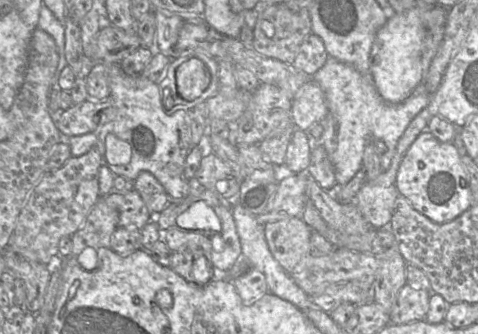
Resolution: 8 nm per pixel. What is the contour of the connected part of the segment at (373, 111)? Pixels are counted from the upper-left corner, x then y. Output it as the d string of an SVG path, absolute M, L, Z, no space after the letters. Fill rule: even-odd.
M329 57L311 79L322 89L328 107L327 115L321 122L323 134L315 140L326 150L334 167L336 183L341 186L346 185L363 166L365 144L373 137L381 139L388 148L381 156L382 170L387 170L396 153L398 140L432 96L426 91L425 83L421 83L404 102L387 102L377 92L371 73L363 74L352 65L333 57Z

